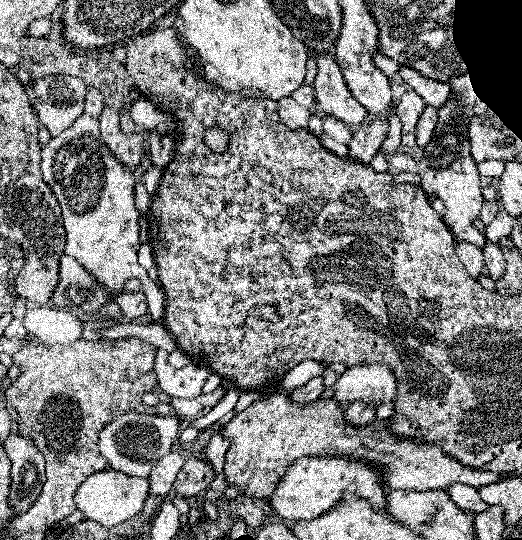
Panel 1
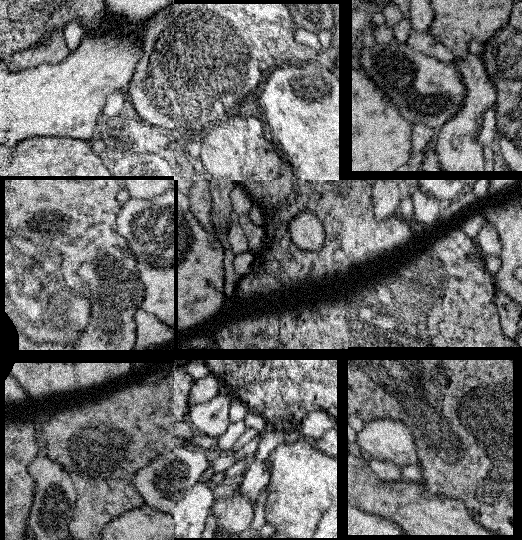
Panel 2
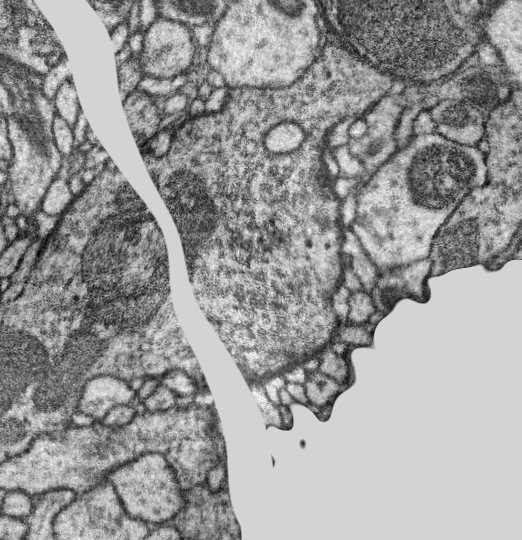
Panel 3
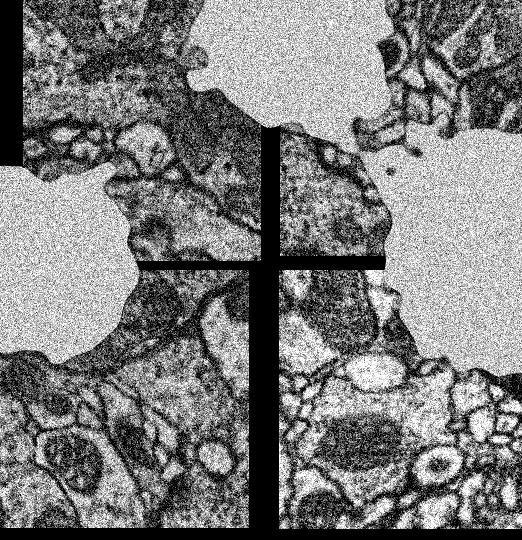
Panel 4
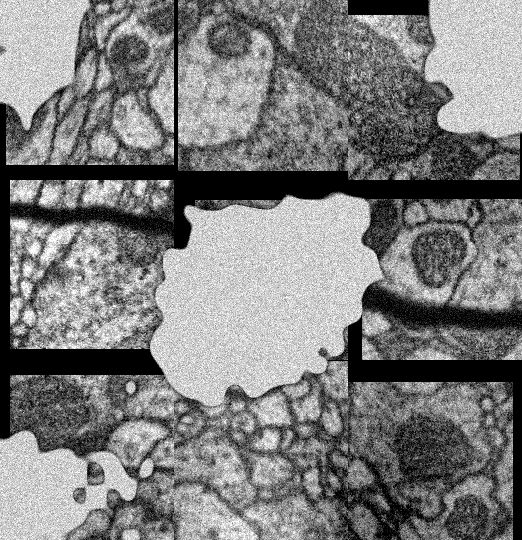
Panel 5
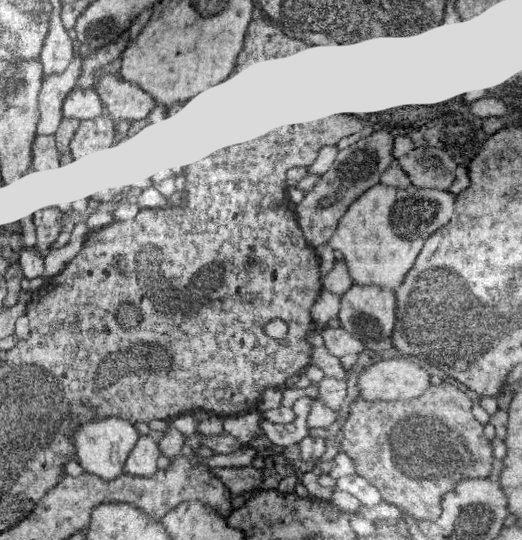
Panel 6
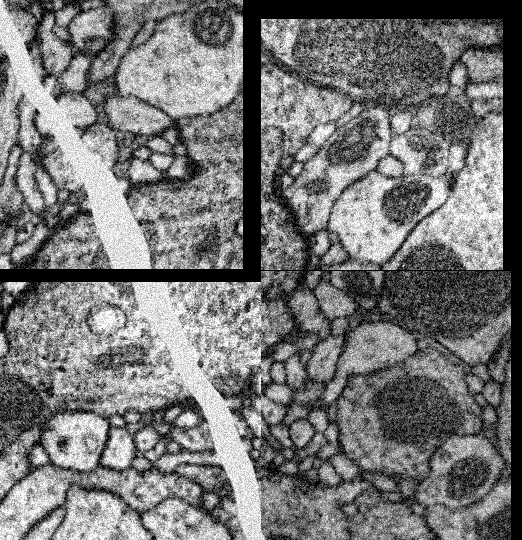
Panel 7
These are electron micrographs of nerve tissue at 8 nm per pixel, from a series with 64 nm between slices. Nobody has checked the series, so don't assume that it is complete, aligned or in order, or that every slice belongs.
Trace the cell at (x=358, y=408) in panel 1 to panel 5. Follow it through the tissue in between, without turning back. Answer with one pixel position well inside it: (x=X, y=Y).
(x=165, y=455)

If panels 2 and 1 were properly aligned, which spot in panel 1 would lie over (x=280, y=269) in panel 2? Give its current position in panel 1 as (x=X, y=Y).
(x=190, y=179)

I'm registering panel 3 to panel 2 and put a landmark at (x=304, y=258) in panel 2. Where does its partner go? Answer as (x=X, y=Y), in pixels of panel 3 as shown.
(x=278, y=159)

